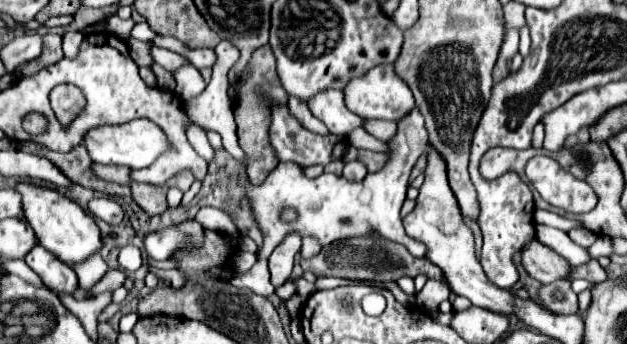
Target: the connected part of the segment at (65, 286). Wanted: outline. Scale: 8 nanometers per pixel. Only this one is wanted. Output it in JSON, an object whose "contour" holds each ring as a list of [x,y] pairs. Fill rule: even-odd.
{"contour":[[[37,244],[37,248],[33,248],[33,252],[29,252],[29,256],[25,256],[25,262],[55,292],[67,292],[67,294],[75,292],[77,276],[73,272],[73,268],[67,266],[65,262],[57,260],[57,256],[53,256],[49,250],[45,250]]]}

